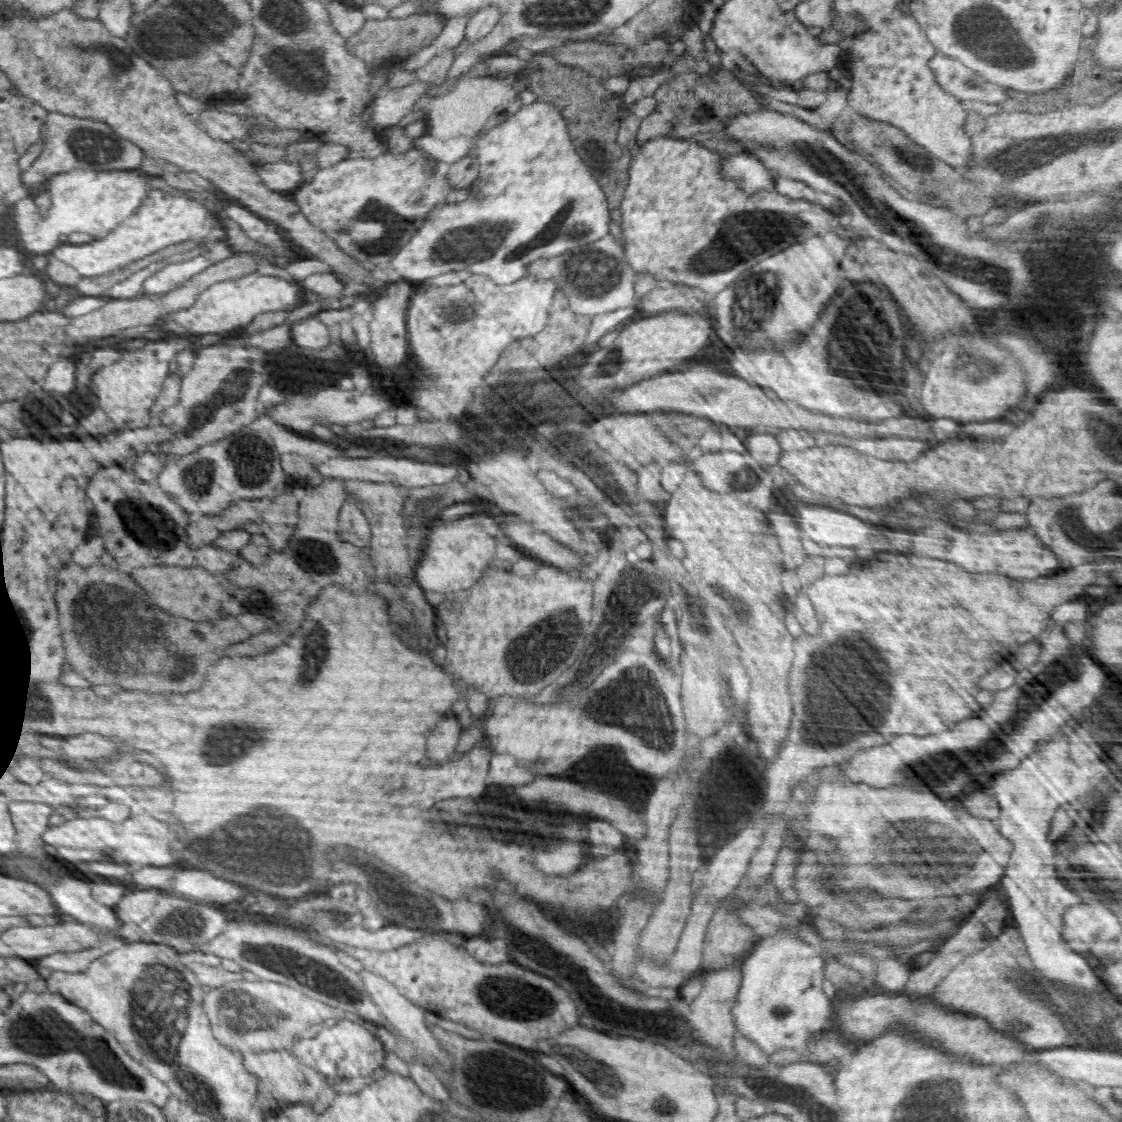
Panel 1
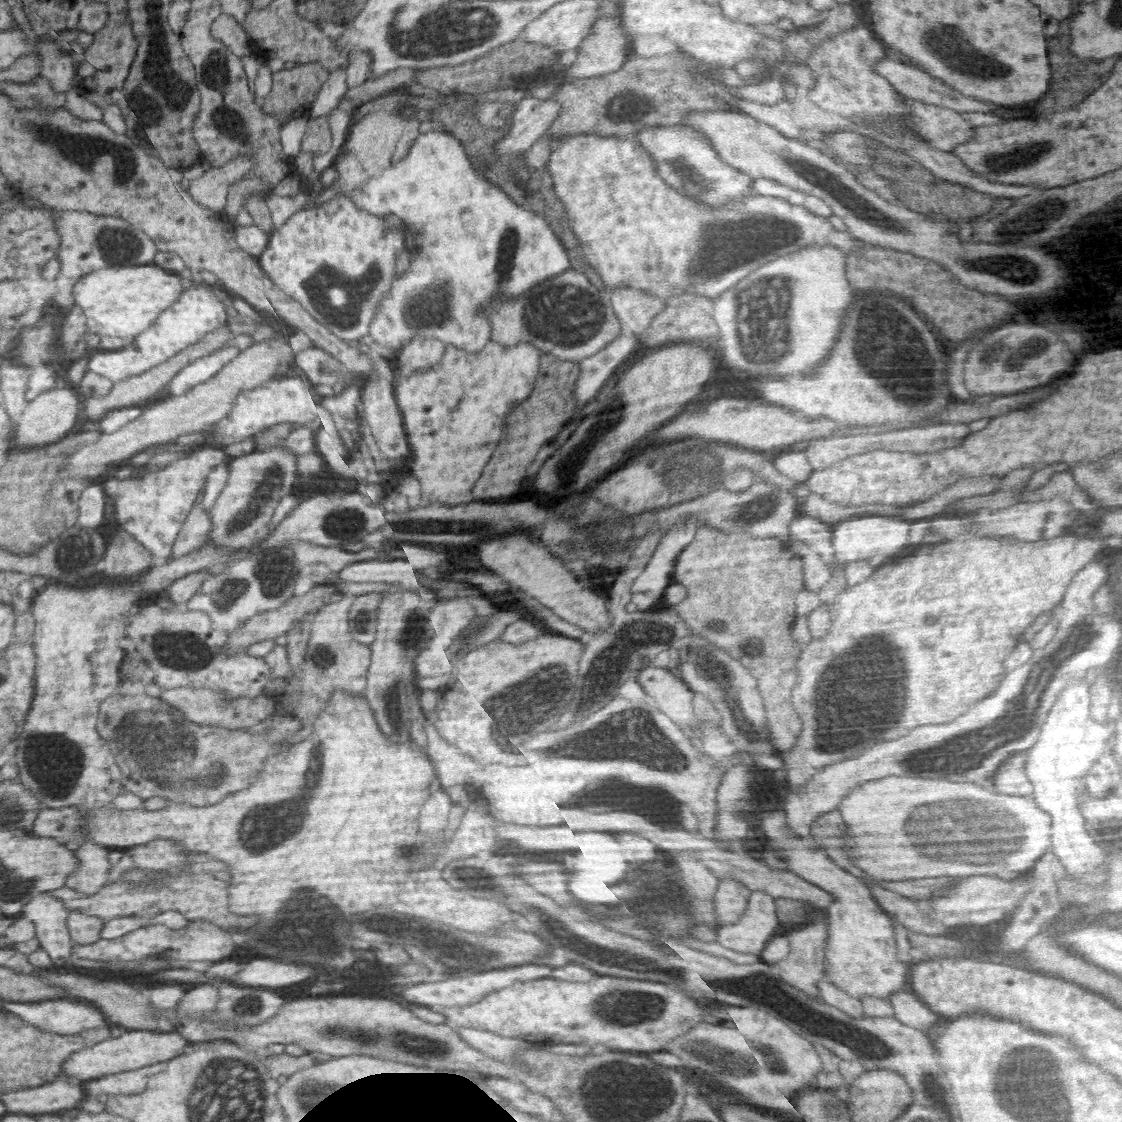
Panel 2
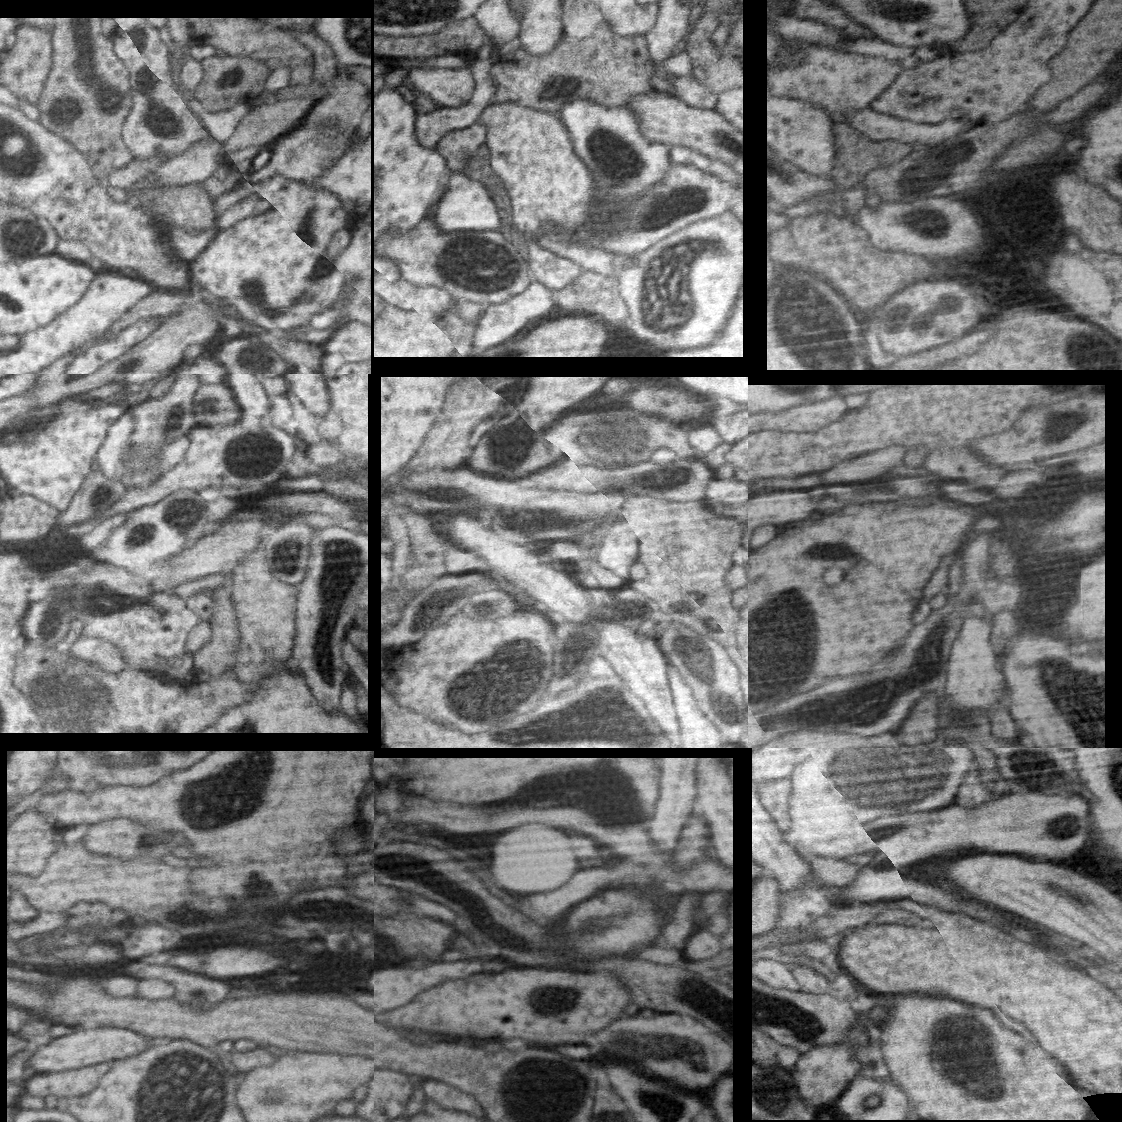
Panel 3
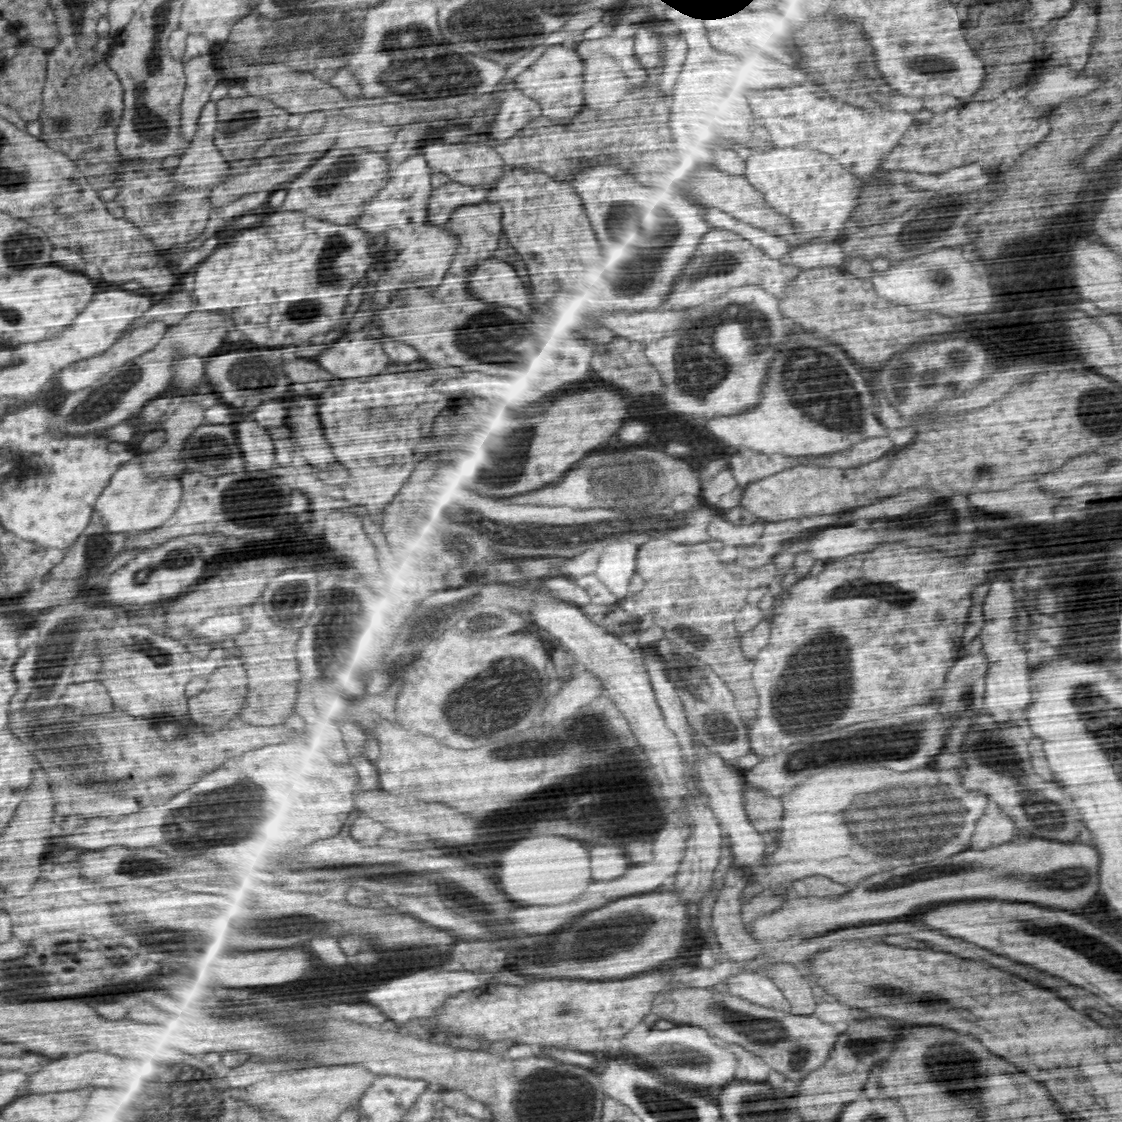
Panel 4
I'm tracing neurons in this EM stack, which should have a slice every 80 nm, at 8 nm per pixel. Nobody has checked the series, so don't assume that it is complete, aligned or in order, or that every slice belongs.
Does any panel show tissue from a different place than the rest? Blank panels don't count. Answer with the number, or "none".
none

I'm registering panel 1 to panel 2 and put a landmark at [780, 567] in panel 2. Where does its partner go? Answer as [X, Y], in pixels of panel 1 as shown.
[760, 542]

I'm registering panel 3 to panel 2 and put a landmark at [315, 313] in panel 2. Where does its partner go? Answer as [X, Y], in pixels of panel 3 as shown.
[248, 307]

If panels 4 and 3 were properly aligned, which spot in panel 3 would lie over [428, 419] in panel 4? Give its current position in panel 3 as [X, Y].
[442, 391]

